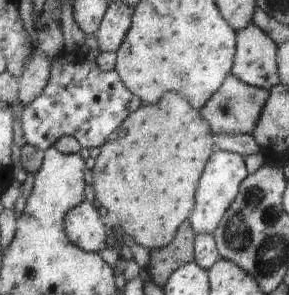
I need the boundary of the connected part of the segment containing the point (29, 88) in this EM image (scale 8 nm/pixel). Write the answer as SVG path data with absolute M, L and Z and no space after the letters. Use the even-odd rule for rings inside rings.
M36 48L26 72L19 77L21 101L27 105L38 100L46 90L50 78L52 78L52 58L48 58L44 52Z

